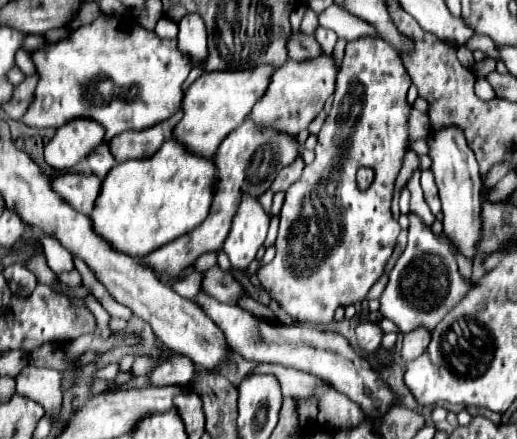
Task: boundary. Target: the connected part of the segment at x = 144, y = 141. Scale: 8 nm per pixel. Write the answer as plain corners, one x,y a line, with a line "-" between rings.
181,112
171,116
171,120
165,120
163,124
157,124
153,128
147,128
143,132
123,132
115,136
109,142
109,150
115,156
117,162
125,162
131,158
145,158
153,156
165,140
171,138
171,132
175,124
181,120

